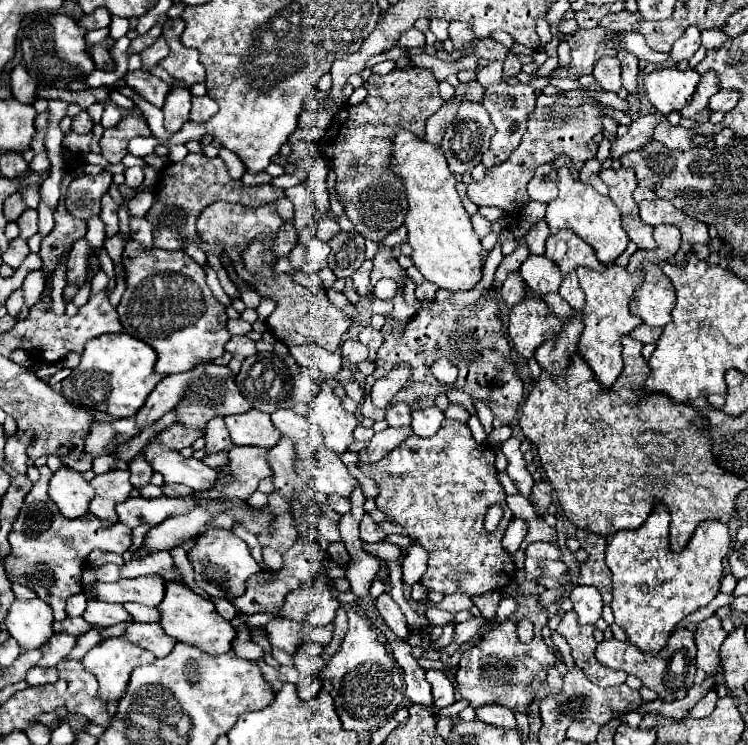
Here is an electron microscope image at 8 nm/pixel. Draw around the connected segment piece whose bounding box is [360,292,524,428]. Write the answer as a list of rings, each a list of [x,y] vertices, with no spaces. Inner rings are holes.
[[[486,292],[486,294],[488,294],[486,304],[480,310],[476,308],[456,310],[450,302],[424,302],[420,312],[408,322],[398,322],[394,318],[388,318],[386,326],[382,328],[382,334],[386,340],[380,346],[378,358],[376,358],[378,370],[376,374],[366,378],[366,400],[360,406],[362,414],[374,420],[380,420],[380,410],[376,410],[368,398],[370,386],[376,378],[388,374],[394,368],[394,364],[408,362],[412,366],[412,376],[390,404],[404,402],[412,410],[420,410],[420,408],[434,406],[434,398],[446,390],[462,390],[462,392],[468,392],[472,398],[488,404],[488,408],[494,412],[494,428],[512,424],[518,404],[524,398],[524,386],[516,374],[516,366],[510,360],[510,346],[506,338],[502,338],[498,300],[492,292]],[[420,346],[426,348],[424,354],[416,352]],[[442,356],[450,358],[460,370],[454,384],[440,384],[430,374],[430,366]]]

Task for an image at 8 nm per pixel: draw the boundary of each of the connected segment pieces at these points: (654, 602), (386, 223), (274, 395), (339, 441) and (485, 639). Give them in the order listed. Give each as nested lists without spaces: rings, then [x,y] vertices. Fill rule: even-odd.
[[[658,504],[654,512],[648,516],[648,520],[634,532],[620,530],[616,532],[606,548],[606,566],[612,572],[612,612],[616,618],[616,624],[626,632],[628,642],[636,646],[640,652],[658,654],[666,642],[676,624],[686,618],[688,614],[696,612],[698,608],[706,606],[720,590],[720,578],[724,572],[724,558],[730,550],[730,532],[724,522],[704,522],[696,528],[692,540],[688,546],[676,554],[670,550],[669,544],[670,514],[664,504]]]
[[[396,66],[392,72],[388,72],[384,76],[372,74],[366,80],[366,90],[368,90],[368,96],[364,102],[360,102],[356,106],[350,106],[350,104],[342,106],[334,114],[330,128],[318,142],[318,150],[320,150],[320,154],[324,152],[324,156],[330,162],[330,168],[336,174],[336,194],[338,194],[340,202],[344,204],[346,216],[356,226],[356,232],[362,234],[366,240],[382,242],[390,232],[398,230],[404,224],[404,218],[408,212],[404,184],[392,172],[392,156],[390,156],[392,140],[400,128],[416,134],[418,138],[424,138],[426,120],[434,112],[438,112],[438,108],[444,104],[444,100],[438,94],[438,80],[434,78],[434,74],[430,70],[418,68],[418,66],[412,66],[412,68]]]
[[[266,352],[266,354],[248,356],[242,362],[242,368],[236,376],[236,384],[242,392],[242,396],[252,404],[252,408],[272,414],[278,408],[294,408],[300,402],[300,398],[296,396],[296,388],[294,388],[298,376],[300,376],[300,368],[296,366],[296,362],[290,356],[280,358],[274,352]]]
[[[322,384],[322,392],[312,404],[310,420],[320,428],[328,450],[342,454],[354,442],[352,432],[358,426],[358,420],[342,408],[342,400],[326,384]]]
[[[516,582],[504,588],[502,596],[516,598],[518,608],[504,622],[492,626],[490,632],[486,632],[476,646],[468,648],[462,654],[456,672],[456,688],[472,708],[480,708],[486,704],[500,704],[512,712],[528,714],[528,706],[538,696],[546,680],[548,668],[556,664],[556,656],[542,642],[542,634],[540,634],[540,630],[548,622],[548,610],[540,604],[540,596],[524,594]],[[520,618],[530,618],[534,626],[534,636],[530,644],[522,644],[516,636],[516,622]]]

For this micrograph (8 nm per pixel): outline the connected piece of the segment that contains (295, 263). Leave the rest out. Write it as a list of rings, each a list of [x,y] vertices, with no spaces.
[[[298,243],[292,249],[292,252],[288,256],[288,260],[290,260],[292,269],[301,270],[304,272],[304,270],[302,270],[302,266],[304,266],[304,264],[302,264],[302,254],[306,255],[306,251],[304,251],[304,249],[302,250],[302,246]]]

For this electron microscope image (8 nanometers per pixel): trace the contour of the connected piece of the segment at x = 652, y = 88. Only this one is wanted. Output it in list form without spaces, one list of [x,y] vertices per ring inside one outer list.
[[[662,68],[644,76],[646,96],[652,106],[668,116],[690,104],[692,94],[696,92],[700,74],[696,70],[678,70],[678,68]]]

